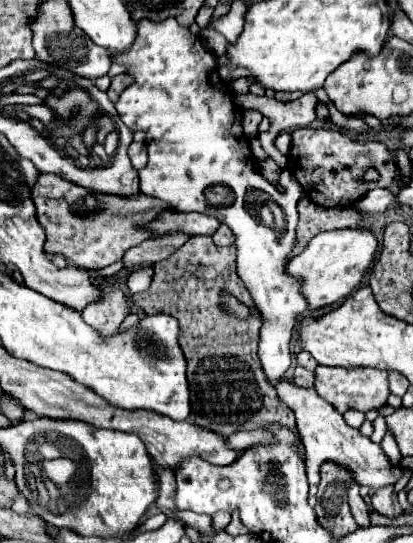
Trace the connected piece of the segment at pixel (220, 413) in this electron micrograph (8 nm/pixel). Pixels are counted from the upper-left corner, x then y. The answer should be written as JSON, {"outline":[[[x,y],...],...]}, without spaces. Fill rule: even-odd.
{"outline":[[[192,236],[174,256],[156,262],[154,264],[154,280],[148,290],[140,294],[132,294],[134,306],[138,306],[144,314],[154,316],[154,314],[168,314],[174,316],[180,324],[180,334],[178,334],[178,344],[184,352],[184,358],[188,362],[186,368],[186,378],[190,386],[190,420],[202,428],[210,428],[216,434],[230,436],[240,430],[254,430],[258,426],[266,424],[280,424],[296,432],[296,422],[294,422],[294,412],[278,398],[274,388],[266,384],[266,376],[262,376],[262,366],[258,364],[258,330],[262,326],[260,314],[256,310],[256,304],[246,290],[244,282],[236,274],[236,248],[226,246],[226,248],[216,248],[210,236]],[[228,292],[236,296],[244,306],[250,308],[250,318],[242,320],[236,316],[230,316],[220,304],[220,294]]]}

